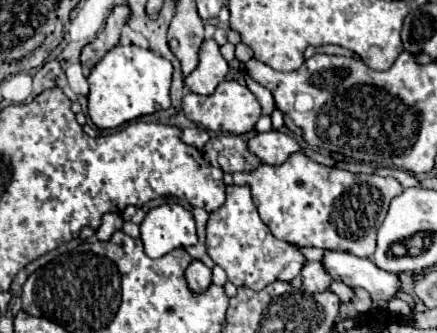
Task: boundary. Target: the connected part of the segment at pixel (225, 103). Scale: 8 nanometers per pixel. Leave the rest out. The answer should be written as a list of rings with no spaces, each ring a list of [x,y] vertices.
[[[236,80],[220,82],[218,88],[210,96],[200,96],[200,94],[188,92],[182,98],[182,110],[188,120],[200,124],[202,128],[212,130],[212,132],[230,132],[230,134],[250,132],[260,118],[260,104],[258,104],[256,96],[248,90],[248,86],[242,86]]]

